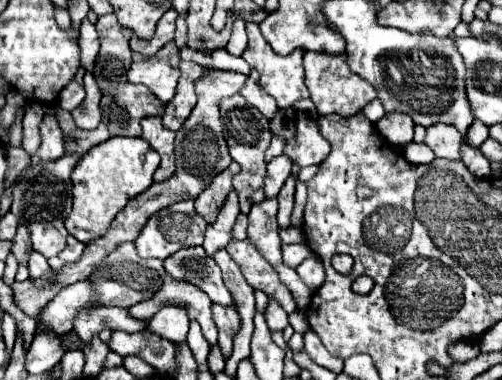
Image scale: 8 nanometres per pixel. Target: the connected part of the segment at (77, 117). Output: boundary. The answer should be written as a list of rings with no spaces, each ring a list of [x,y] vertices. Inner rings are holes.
[[[86,73],[83,82],[86,99],[82,101],[82,105],[72,111],[72,117],[80,129],[94,129],[101,122],[100,100],[102,92],[98,91],[93,74]]]

